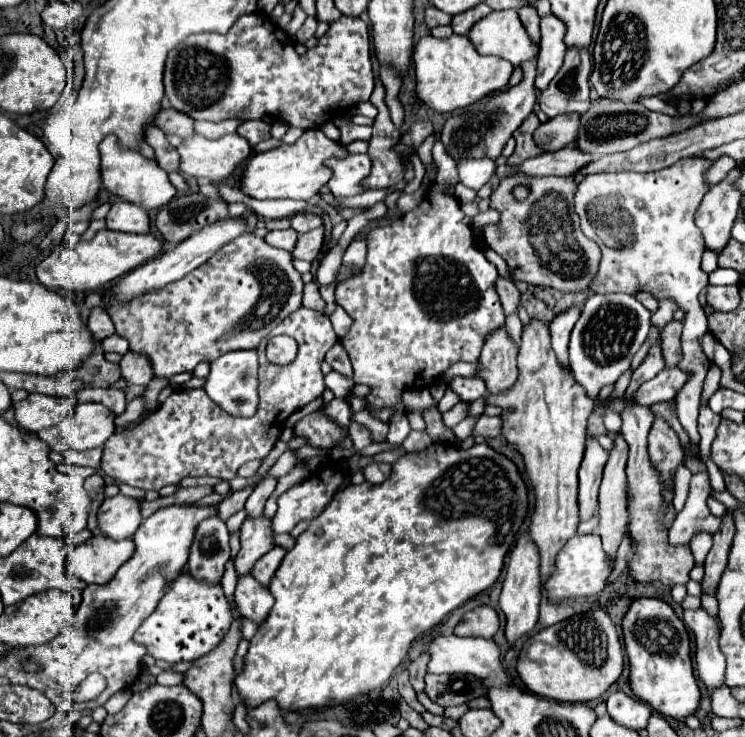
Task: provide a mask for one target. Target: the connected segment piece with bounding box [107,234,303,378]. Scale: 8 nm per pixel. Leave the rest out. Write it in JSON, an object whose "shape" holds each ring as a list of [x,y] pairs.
{"shape":[[[243,234],[225,244],[213,258],[205,262],[205,266],[199,266],[181,280],[171,282],[161,290],[149,290],[149,294],[141,294],[129,302],[109,302],[107,314],[111,316],[117,334],[129,340],[131,350],[149,354],[155,376],[169,378],[179,372],[191,372],[203,360],[213,362],[225,352],[257,348],[269,330],[273,330],[273,326],[301,308],[301,298],[303,280],[293,266],[293,254],[269,246],[255,234]]]}

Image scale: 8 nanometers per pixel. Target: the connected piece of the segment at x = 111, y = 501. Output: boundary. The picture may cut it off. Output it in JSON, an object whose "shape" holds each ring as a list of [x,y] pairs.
{"shape":[[[123,494],[105,498],[97,514],[99,528],[103,534],[115,540],[131,538],[143,522],[141,502]]]}

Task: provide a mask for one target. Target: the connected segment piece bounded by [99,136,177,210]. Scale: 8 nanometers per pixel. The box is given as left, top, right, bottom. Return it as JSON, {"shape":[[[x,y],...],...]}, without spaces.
{"shape":[[[115,136],[105,138],[99,148],[101,148],[101,180],[103,180],[103,186],[113,196],[119,196],[119,198],[123,198],[135,206],[147,208],[147,210],[159,210],[159,206],[169,204],[171,198],[177,194],[177,190],[169,182],[165,170],[161,170],[153,160],[143,158],[139,152],[121,150]]]}

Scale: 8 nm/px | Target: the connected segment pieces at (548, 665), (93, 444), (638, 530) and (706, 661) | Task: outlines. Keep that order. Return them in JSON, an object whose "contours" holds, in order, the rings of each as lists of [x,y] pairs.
{"contours":[[[[593,608],[531,636],[517,660],[517,674],[531,694],[557,702],[589,702],[617,682],[623,670],[623,652],[609,614]]],[[[77,404],[59,426],[45,428],[37,436],[49,446],[49,450],[65,454],[67,450],[101,448],[115,430],[115,414],[103,404]]],[[[625,402],[625,410],[621,412],[623,418],[623,428],[621,434],[629,444],[629,462],[627,462],[627,480],[629,480],[629,534],[633,538],[635,554],[629,558],[629,572],[637,582],[661,582],[665,586],[677,586],[677,584],[687,584],[689,582],[689,572],[695,566],[693,554],[689,546],[675,548],[667,542],[667,530],[675,520],[675,510],[673,506],[665,506],[661,498],[661,482],[657,478],[657,470],[651,468],[649,454],[647,454],[647,434],[651,430],[651,410],[647,406],[637,406],[637,402]]],[[[703,608],[683,612],[685,626],[695,634],[697,676],[705,684],[709,698],[717,688],[725,686],[725,656],[719,650],[719,628]]]]}

